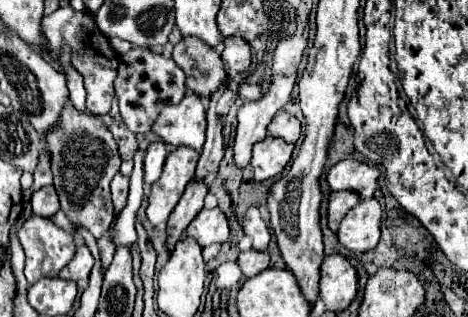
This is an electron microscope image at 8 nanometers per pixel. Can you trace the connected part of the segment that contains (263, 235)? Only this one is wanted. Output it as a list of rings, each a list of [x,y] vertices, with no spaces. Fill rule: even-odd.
[[[248,208],[244,220],[242,220],[242,230],[246,236],[252,238],[254,248],[264,252],[268,250],[268,242],[270,242],[270,230],[268,224],[264,222],[264,218],[260,216],[258,208]]]

